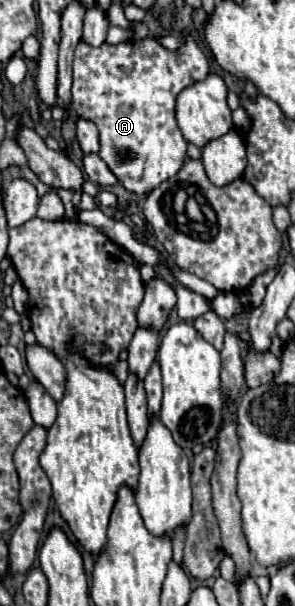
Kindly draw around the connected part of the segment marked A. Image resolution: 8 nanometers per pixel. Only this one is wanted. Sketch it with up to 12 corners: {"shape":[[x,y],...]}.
{"shape":[[186,34],[78,42],[72,106],[136,194],[186,162],[176,96],[208,60]]}

